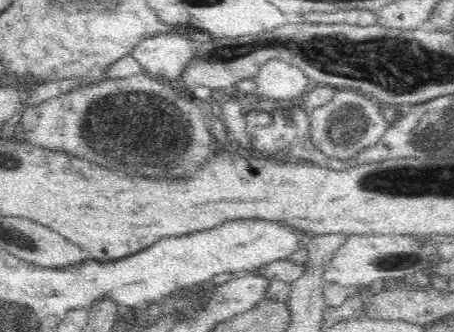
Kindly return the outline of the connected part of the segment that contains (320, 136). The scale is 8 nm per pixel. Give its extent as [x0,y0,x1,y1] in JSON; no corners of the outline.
[309,88,391,160]

